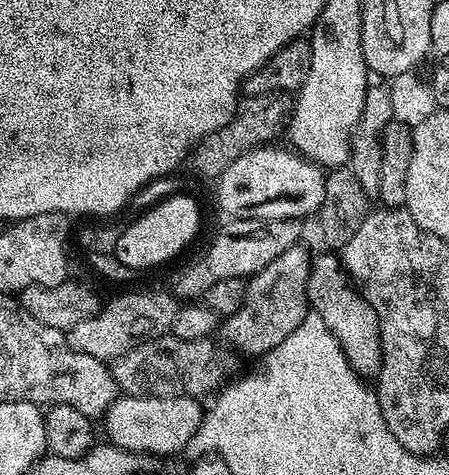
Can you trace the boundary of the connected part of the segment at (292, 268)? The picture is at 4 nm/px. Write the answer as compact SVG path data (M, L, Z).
M297 246L278 254L278 258L270 262L270 266L258 270L247 281L248 289L242 306L238 306L234 314L223 317L218 328L219 339L233 353L241 352L244 356L256 358L262 358L270 350L286 342L286 338L290 338L290 334L294 334L294 330L298 330L301 322L310 315L307 279L310 278L311 264L310 252L304 246Z

